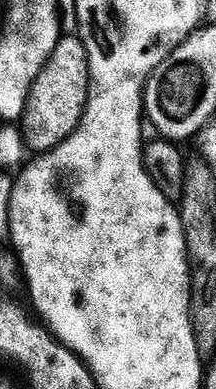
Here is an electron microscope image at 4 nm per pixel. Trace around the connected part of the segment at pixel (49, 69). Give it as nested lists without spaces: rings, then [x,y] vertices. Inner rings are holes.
[[[77,36],[62,37],[51,60],[45,65],[32,92],[29,93],[29,105],[23,119],[23,132],[27,137],[27,146],[30,151],[33,149],[37,150],[33,152],[48,152],[60,144],[57,138],[53,138],[53,126],[57,126],[57,130],[65,130],[65,126],[73,122],[77,130],[81,124],[81,118],[85,115],[85,107],[81,105],[81,102],[88,106],[90,87],[90,81],[85,78],[85,63],[89,61],[89,58],[81,58],[81,41],[82,39]],[[73,54],[77,54],[77,58],[73,58]],[[65,70],[77,70],[77,74],[65,74]],[[69,82],[81,82],[81,86],[73,90]],[[69,98],[77,98],[77,110],[69,110],[69,106],[61,106],[61,110],[57,110],[57,106],[53,106],[53,102],[69,102]],[[53,110],[57,110],[57,114],[53,114]]]

